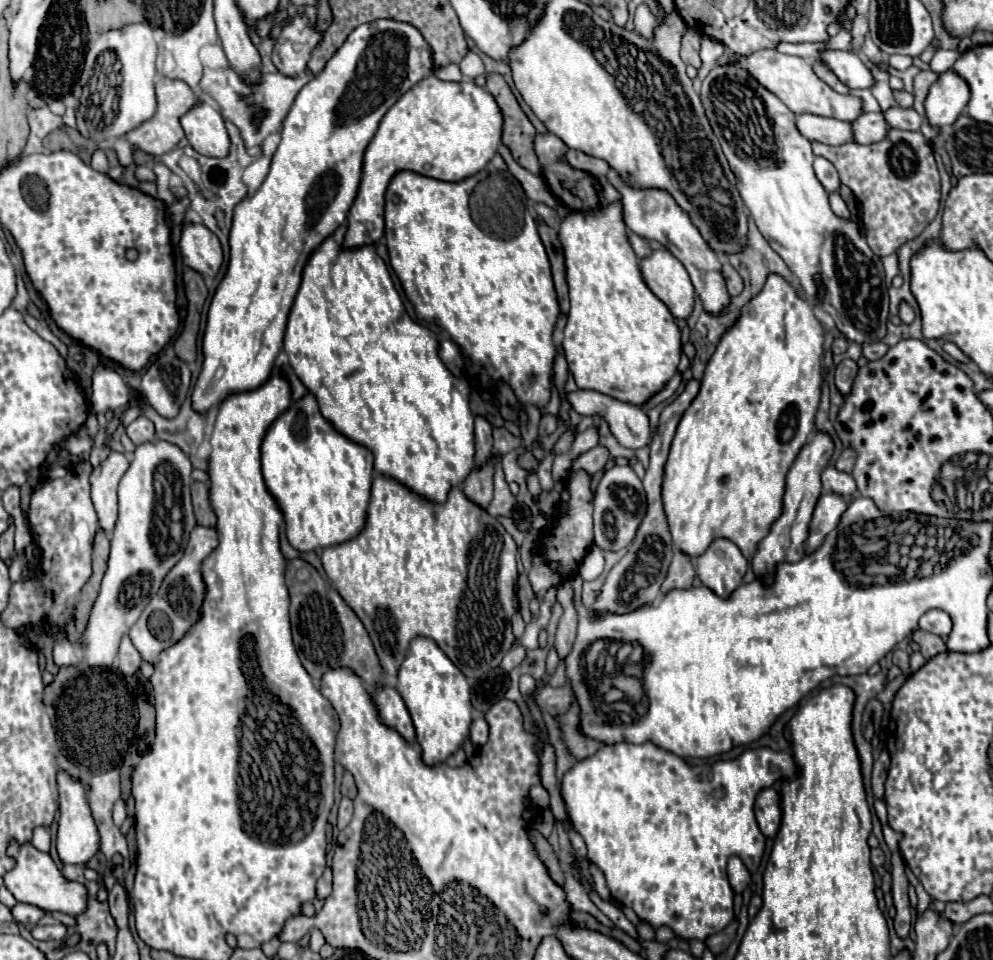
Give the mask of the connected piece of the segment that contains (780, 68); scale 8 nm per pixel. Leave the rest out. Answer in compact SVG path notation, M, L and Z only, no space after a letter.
M762 50L748 58L736 58L734 54L724 54L720 58L720 64L728 64L730 60L740 60L746 64L746 70L764 86L770 88L794 114L816 114L816 116L828 116L844 122L854 122L862 114L862 100L852 94L838 94L834 92L826 82L822 82L812 66L800 58L800 56L786 56L778 50Z

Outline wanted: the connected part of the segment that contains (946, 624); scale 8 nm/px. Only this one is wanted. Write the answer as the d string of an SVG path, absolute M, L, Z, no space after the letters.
M928 610L920 618L918 626L922 630L926 630L926 632L932 632L932 634L938 634L938 636L946 638L950 634L950 630L952 630L952 620L944 610Z

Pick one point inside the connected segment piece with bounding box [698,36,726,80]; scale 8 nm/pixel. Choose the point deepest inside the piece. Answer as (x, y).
(711, 50)

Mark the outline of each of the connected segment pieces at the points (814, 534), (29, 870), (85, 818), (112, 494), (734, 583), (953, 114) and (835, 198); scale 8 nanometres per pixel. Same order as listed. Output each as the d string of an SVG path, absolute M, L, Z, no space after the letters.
M826 492L818 498L818 504L814 508L814 516L808 528L808 538L804 542L806 554L812 554L822 544L826 534L838 526L838 520L844 510L846 510L846 500L838 494Z
M10 838L8 856L14 858L14 868L4 874L4 886L12 892L12 896L18 902L38 906L44 912L58 910L58 912L64 912L64 914L70 914L70 916L76 916L76 914L84 912L84 908L86 908L86 888L78 882L66 882L60 876L60 870L54 864L54 860L50 858L50 854L44 854L44 852L36 850L32 846L32 842L18 844L18 840Z
M60 770L56 776L58 782L58 792L60 792L60 820L58 820L58 836L56 836L56 848L60 860L68 860L68 864L78 864L82 866L88 862L98 850L100 850L100 834L96 828L96 822L90 812L88 804L88 794L80 778L74 778L70 772Z
M110 452L108 458L104 462L100 462L92 476L90 476L90 484L92 484L92 502L96 506L98 512L98 520L100 526L106 530L106 534L112 532L116 518L118 518L118 500L116 500L116 488L120 478L124 476L126 468L128 468L128 458L120 452Z
M714 540L704 554L696 558L696 574L704 586L714 590L718 596L728 598L734 588L742 584L742 576L746 574L748 560L740 552L740 548L726 540Z
M946 70L930 86L926 98L926 118L932 126L954 124L954 120L966 110L970 100L970 88L962 76L954 70Z
M838 192L830 194L830 208L832 208L832 212L834 212L836 216L840 216L840 218L850 218L850 212L848 212L848 208L846 208L846 204L844 204L844 200L840 198Z

